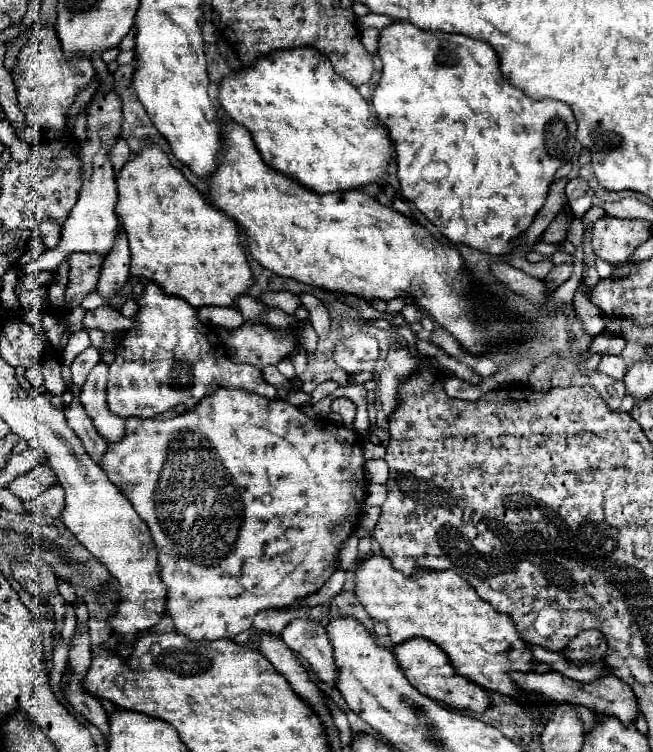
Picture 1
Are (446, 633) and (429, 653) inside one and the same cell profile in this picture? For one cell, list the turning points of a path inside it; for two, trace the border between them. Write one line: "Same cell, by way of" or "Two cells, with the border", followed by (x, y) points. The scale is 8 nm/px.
Two cells, with the border (391, 647), (408, 641), (408, 639), (429, 639), (432, 643), (436, 643), (441, 650), (445, 651), (455, 670), (460, 675), (476, 683)

